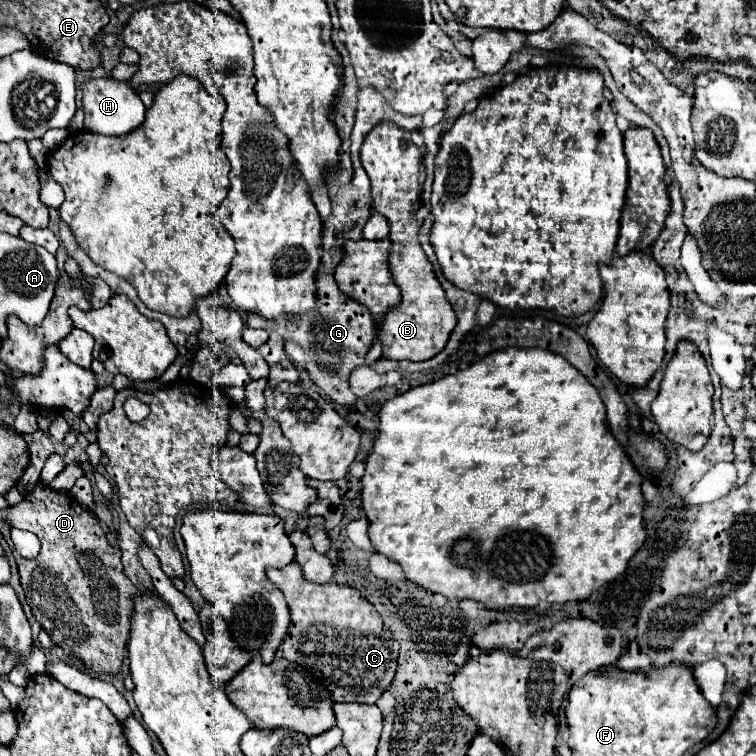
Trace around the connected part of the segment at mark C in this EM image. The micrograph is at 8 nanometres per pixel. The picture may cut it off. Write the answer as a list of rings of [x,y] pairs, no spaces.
[[[296,561],[282,569],[268,569],[268,579],[284,593],[292,611],[290,633],[276,651],[276,657],[284,657],[312,671],[332,691],[334,701],[376,703],[392,685],[400,651],[398,641],[386,631],[374,605],[354,587],[308,583],[300,567],[296,567]]]

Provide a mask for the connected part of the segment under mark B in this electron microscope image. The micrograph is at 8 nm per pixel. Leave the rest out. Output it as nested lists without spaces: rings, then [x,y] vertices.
[[[378,123],[368,135],[360,149],[362,165],[370,177],[372,199],[378,213],[388,219],[390,225],[390,271],[396,285],[402,289],[402,301],[390,309],[384,317],[382,331],[378,333],[384,345],[384,357],[426,361],[440,353],[456,327],[456,313],[446,299],[442,285],[438,283],[436,271],[418,243],[416,211],[420,207],[420,157],[422,149],[408,141],[408,131],[392,127],[392,123]]]

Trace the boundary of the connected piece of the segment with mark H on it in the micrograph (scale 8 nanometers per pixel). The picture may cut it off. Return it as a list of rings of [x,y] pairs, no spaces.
[[[90,79],[82,87],[84,87],[84,111],[86,111],[84,129],[86,131],[120,137],[136,131],[144,123],[146,107],[140,101],[138,93],[128,87],[128,83],[120,83],[114,79]]]

